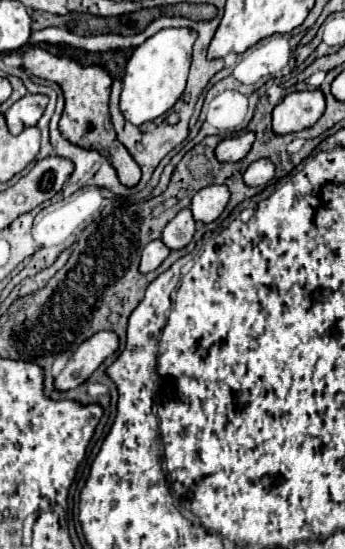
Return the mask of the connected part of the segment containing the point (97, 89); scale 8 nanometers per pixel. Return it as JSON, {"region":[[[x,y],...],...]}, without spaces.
{"region":[[[37,46],[29,48],[21,56],[21,68],[30,75],[47,81],[53,80],[61,86],[63,96],[65,96],[65,110],[59,120],[59,132],[63,134],[63,138],[75,146],[101,152],[101,156],[105,156],[117,170],[117,178],[121,180],[121,184],[129,188],[135,186],[141,178],[141,170],[137,162],[133,160],[133,156],[127,152],[127,148],[117,140],[113,124],[111,124],[111,116],[109,116],[109,90],[113,82],[109,72],[101,66],[79,66],[73,60],[57,58]]]}

